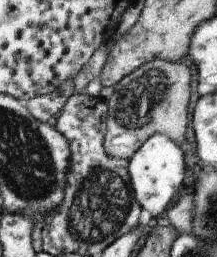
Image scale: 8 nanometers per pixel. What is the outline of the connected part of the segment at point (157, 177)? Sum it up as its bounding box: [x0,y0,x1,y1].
[127,135,186,217]

